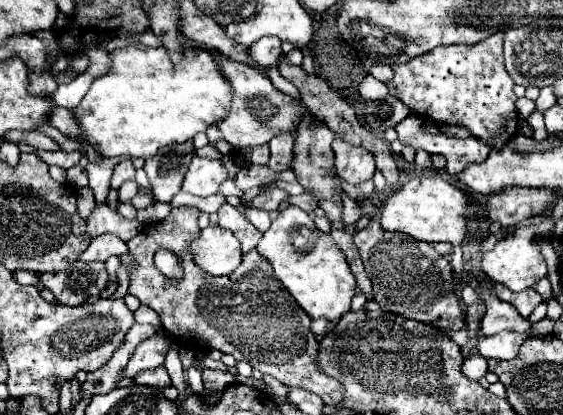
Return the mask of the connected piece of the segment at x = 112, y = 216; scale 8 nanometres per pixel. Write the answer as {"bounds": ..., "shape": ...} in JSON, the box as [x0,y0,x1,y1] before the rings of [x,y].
{"bounds":[88,201,142,241],"shape":[[[108,201],[96,203],[96,209],[88,217],[88,235],[98,237],[102,233],[114,233],[122,241],[130,241],[136,233],[140,233],[142,223],[138,219],[126,219],[118,211],[114,211]]]}

